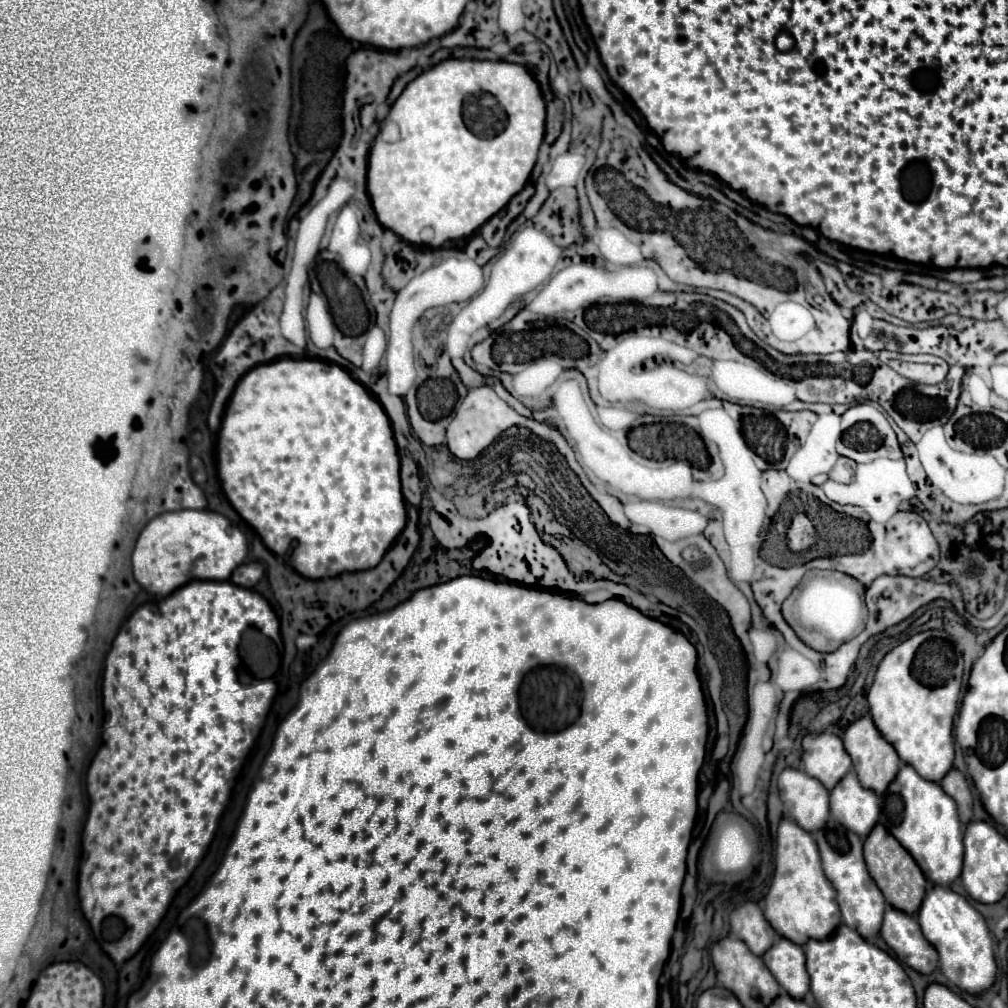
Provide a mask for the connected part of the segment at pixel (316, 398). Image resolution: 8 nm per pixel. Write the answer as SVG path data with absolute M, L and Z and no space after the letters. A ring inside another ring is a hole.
M280 359L280 361L274 361L274 363L264 363L264 365L258 365L258 367L250 369L250 373L248 373L246 377L242 377L242 381L236 385L236 389L234 389L234 393L232 393L232 399L230 399L228 409L226 409L226 413L224 413L224 419L222 419L222 429L220 429L220 439L218 439L218 441L220 441L218 471L220 471L220 479L222 479L222 487L224 487L226 497L230 499L230 503L234 505L234 509L260 533L260 537L262 537L262 541L266 543L266 547L268 547L270 551L274 551L276 555L284 557L302 577L308 577L308 579L324 579L324 577L336 575L336 573L340 573L340 571L372 569L372 567L376 567L376 565L380 563L380 559L384 557L386 549L394 543L394 539L402 533L402 529L404 529L404 525L406 525L406 507L404 507L404 497L402 497L402 487L400 487L400 457L398 457L398 449L396 449L396 441L394 441L394 433L392 433L390 419L388 419L386 411L382 409L382 405L366 391L366 387L360 385L358 381L354 381L354 379L352 379L340 365L336 365L336 363L330 365L328 361L320 361L320 359ZM264 441L268 443L268 449L266 449L266 453L264 453L264 447L262 447L262 455L260 455L260 463L258 463L258 459L254 459L254 447L262 445ZM264 461L276 461L278 465L274 467L274 465L268 465L268 463L264 463Z

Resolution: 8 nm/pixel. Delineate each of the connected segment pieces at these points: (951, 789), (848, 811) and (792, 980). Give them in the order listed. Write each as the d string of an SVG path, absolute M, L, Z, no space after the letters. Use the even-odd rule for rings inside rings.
M950 769L950 773L942 779L940 787L946 795L950 795L958 805L958 815L962 823L970 823L972 819L972 793L964 779L964 775L958 769Z
M848 773L830 791L830 813L834 821L864 839L878 823L880 799L874 791L860 787L854 773Z
M780 939L778 945L774 945L774 949L770 949L770 953L766 953L766 957L762 959L790 997L804 999L810 989L810 977L806 971L806 957L800 945L788 939Z

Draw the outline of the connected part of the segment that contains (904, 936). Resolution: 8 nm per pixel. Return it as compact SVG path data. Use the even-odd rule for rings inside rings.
M888 907L880 935L896 953L896 957L914 971L930 975L938 967L938 953L922 937L920 925L912 915Z

